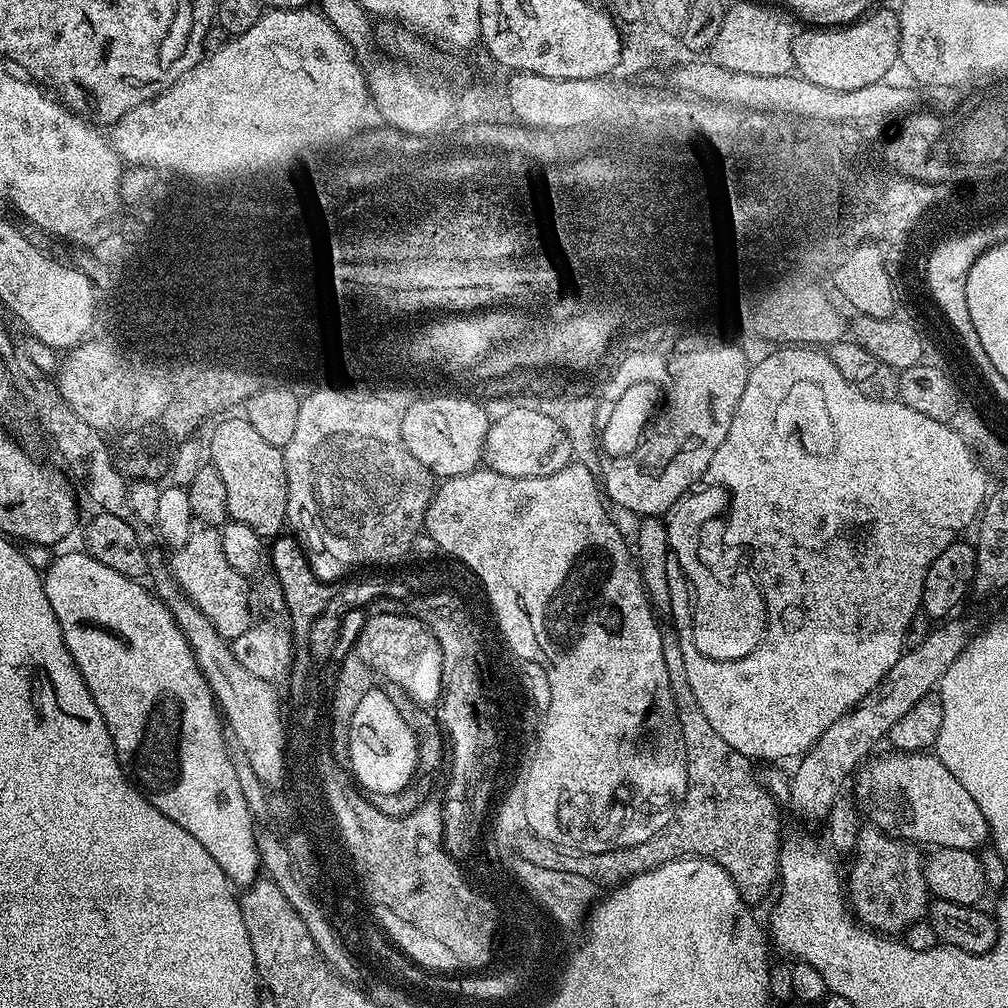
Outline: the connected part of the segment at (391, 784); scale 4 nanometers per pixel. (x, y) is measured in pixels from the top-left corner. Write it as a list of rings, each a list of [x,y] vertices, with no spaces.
[[[375,693],[359,698],[351,709],[352,725],[348,728],[348,760],[352,763],[355,783],[365,793],[394,795],[413,781],[419,758],[418,736],[412,733],[406,717],[391,695]]]

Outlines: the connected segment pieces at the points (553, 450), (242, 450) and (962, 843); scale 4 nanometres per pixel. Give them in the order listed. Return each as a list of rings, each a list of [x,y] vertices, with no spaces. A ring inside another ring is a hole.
[[[523,408],[515,416],[507,417],[500,424],[490,424],[484,443],[483,463],[493,472],[511,474],[516,478],[558,474],[573,463],[572,443],[564,428],[554,418],[540,414],[534,408]]]
[[[236,421],[220,427],[213,440],[213,455],[228,487],[226,506],[229,517],[237,524],[250,526],[250,530],[262,538],[281,535],[288,518],[288,495],[284,493],[283,468],[276,452],[272,452],[269,445],[264,445],[248,424]]]
[[[919,752],[891,755],[871,761],[872,800],[880,804],[876,808],[876,820],[881,829],[917,846],[933,844],[931,847],[936,850],[953,848],[976,852],[989,843],[990,829],[982,810],[978,810],[978,802],[974,802],[966,786],[946,770],[939,756]],[[903,792],[904,808],[900,805]]]

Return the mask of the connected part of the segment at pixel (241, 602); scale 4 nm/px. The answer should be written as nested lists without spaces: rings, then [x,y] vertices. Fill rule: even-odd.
[[[200,526],[198,530],[189,531],[181,547],[170,556],[172,577],[188,597],[200,610],[211,619],[214,630],[227,640],[233,629],[244,628],[245,620],[252,613],[251,604],[245,600],[245,577],[226,562],[226,554],[222,554],[222,538],[220,528],[216,526]]]

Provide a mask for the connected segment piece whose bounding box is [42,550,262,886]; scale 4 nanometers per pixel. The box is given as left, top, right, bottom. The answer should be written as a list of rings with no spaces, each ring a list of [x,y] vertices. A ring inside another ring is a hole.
[[[83,550],[68,552],[65,556],[57,555],[52,565],[43,573],[46,598],[50,598],[50,607],[54,610],[54,618],[58,618],[58,626],[62,630],[62,638],[106,722],[106,730],[116,747],[116,759],[124,765],[124,771],[134,781],[137,788],[143,792],[144,797],[160,811],[163,816],[170,818],[170,822],[178,822],[186,834],[194,834],[202,846],[206,846],[206,854],[222,866],[229,880],[236,886],[247,886],[256,883],[261,875],[260,852],[257,844],[258,832],[248,822],[248,812],[244,812],[244,800],[240,800],[240,788],[236,788],[236,776],[232,776],[232,768],[228,768],[228,760],[224,760],[224,748],[220,748],[220,732],[216,732],[216,716],[212,716],[212,700],[210,699],[210,686],[206,682],[203,672],[200,671],[192,648],[188,645],[188,639],[184,637],[184,631],[174,622],[174,618],[168,612],[166,605],[157,600],[155,595],[147,587],[140,585],[139,579],[118,574],[118,570],[110,570],[102,562],[88,555]]]

